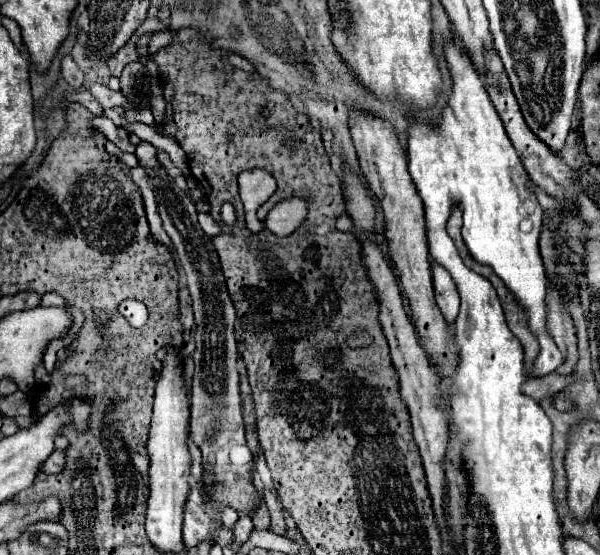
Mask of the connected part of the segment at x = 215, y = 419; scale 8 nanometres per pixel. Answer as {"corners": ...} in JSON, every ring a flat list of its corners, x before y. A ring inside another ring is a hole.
{"corners":[[141,140,135,148,135,156,139,164,145,168,151,188,157,196,159,214,163,220,163,228,169,234,179,260,183,264,183,272,187,278,187,288,193,298,193,312,195,312,195,374,193,374,193,390,191,390,191,422,189,434,193,442,203,452,203,468,207,472,215,472,221,488,213,488,215,500,219,504,227,504,235,508,239,514,253,514,257,504,257,490,251,482,251,450,245,442,243,430,243,416,241,416,241,396,239,396,239,372,235,368,237,360,237,344,233,336,233,322,235,322,235,306,231,304,229,292,225,288,225,278,219,266,217,252,211,244,211,236,207,236,199,222,197,210,191,198,173,182,167,166,159,160,159,150]]}

